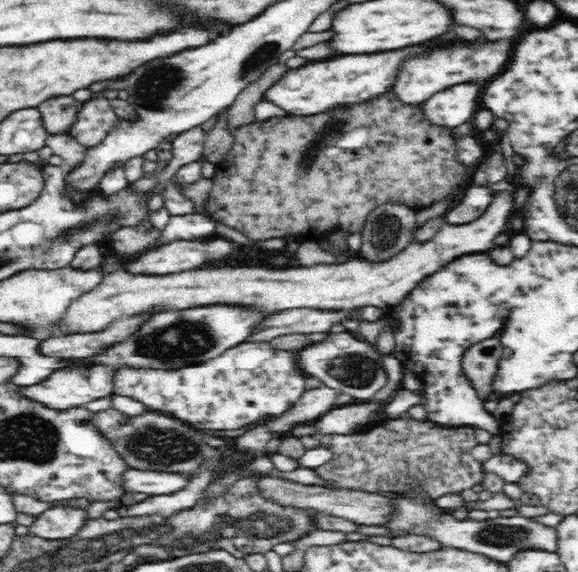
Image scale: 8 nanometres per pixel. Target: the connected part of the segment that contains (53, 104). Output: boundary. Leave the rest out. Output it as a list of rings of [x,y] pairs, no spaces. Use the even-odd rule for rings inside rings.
[[[57,96],[39,104],[43,128],[52,136],[68,135],[69,126],[75,120],[77,108],[71,106],[71,96]]]

